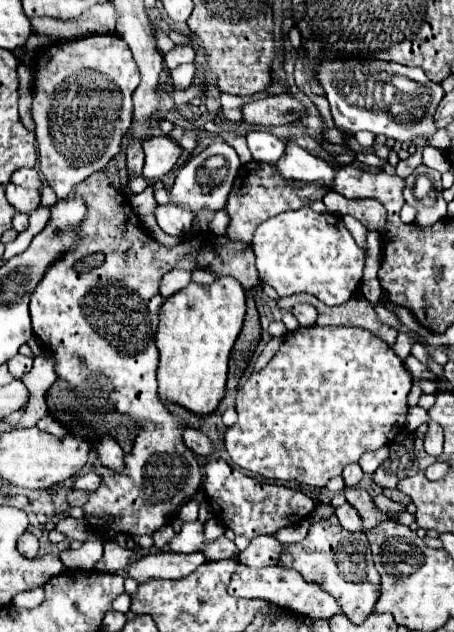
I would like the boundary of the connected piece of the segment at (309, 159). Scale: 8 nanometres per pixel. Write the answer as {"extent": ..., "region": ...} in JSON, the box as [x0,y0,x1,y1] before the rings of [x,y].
{"extent":[276,143,336,189],"region":[[[288,143],[286,155],[282,155],[282,159],[276,163],[276,171],[284,179],[296,179],[296,181],[306,181],[306,183],[322,181],[324,187],[328,189],[332,189],[334,173],[336,173],[336,169],[330,167],[324,159],[310,155],[296,143]]]}

